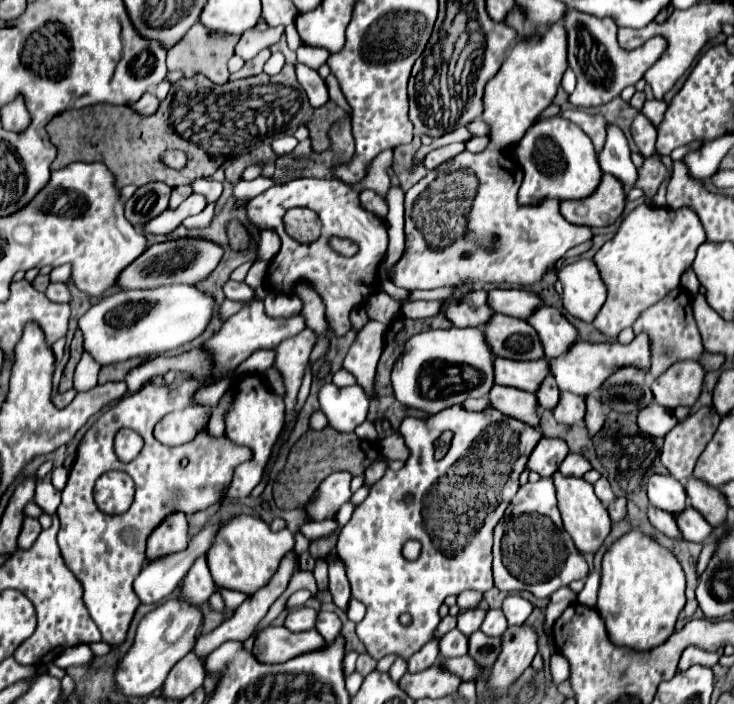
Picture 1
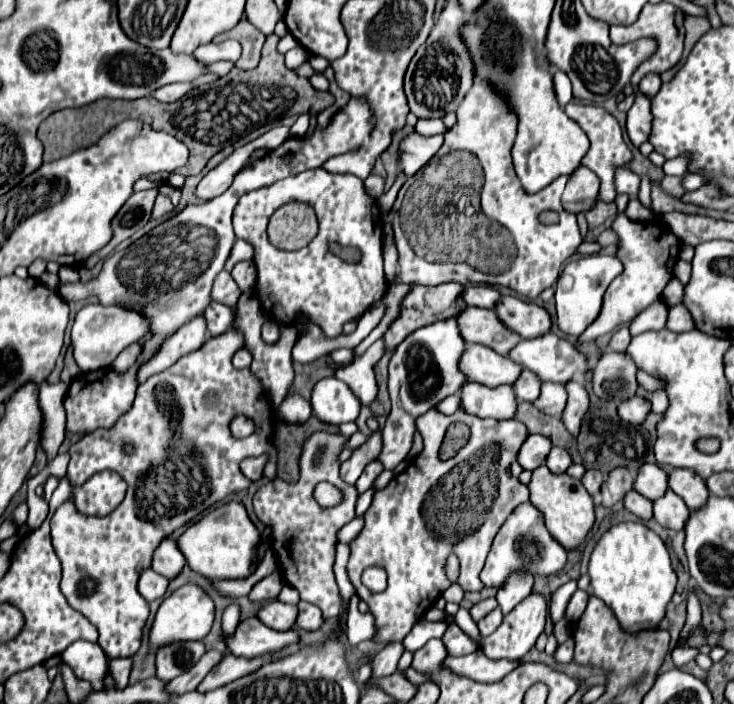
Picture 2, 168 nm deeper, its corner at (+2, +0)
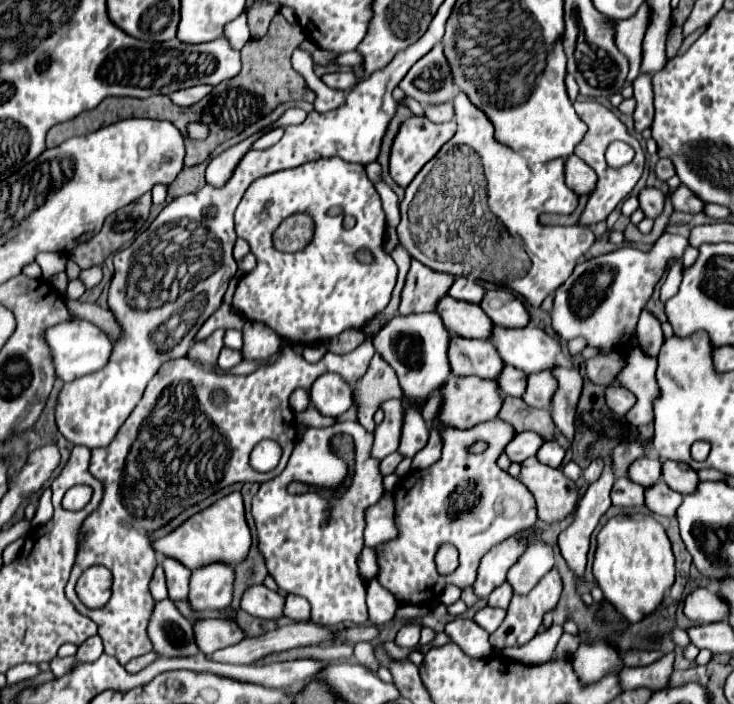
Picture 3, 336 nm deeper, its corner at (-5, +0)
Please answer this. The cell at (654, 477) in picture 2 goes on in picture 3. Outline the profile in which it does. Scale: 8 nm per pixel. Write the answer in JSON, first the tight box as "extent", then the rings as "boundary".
{"extent":[629,458,661,488],"boundary":[[[639,458],[631,464],[629,478],[643,488],[651,488],[661,480],[661,462],[657,458]]]}

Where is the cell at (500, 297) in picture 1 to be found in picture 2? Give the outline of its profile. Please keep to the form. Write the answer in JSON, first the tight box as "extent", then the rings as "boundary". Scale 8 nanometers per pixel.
{"extent":[462,286,500,308],"boundary":[[[466,286],[462,292],[462,300],[468,306],[478,308],[494,308],[500,300],[500,294],[492,286]]]}

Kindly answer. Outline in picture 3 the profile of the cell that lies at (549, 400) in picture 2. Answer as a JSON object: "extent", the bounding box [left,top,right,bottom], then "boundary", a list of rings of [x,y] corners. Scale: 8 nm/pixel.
{"extent":[523,372,557,408],"boundary":[[[537,372],[527,378],[527,390],[523,394],[523,400],[533,408],[551,408],[553,394],[557,390],[557,378],[553,372]]]}

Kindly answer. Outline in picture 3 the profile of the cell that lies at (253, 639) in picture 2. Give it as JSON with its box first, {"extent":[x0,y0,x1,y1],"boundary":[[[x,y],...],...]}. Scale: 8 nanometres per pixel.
{"extent":[193,618,245,654],"boundary":[[[205,618],[195,622],[193,630],[197,632],[197,646],[203,654],[239,644],[245,638],[245,630],[235,620]]]}

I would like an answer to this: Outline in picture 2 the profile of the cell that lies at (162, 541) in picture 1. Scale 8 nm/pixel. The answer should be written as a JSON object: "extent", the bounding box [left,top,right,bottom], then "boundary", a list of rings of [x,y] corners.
{"extent":[152,538,186,580],"boundary":[[[170,538],[162,540],[162,544],[160,544],[160,546],[156,548],[156,552],[154,552],[152,568],[154,568],[158,574],[166,576],[168,580],[174,580],[174,578],[182,572],[184,564],[186,564],[186,560],[184,560],[182,552],[178,550],[176,542],[170,540]]]}

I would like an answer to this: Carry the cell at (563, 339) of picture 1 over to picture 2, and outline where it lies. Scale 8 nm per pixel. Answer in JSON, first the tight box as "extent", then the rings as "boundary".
{"extent":[496,296,552,338],"boundary":[[[502,296],[496,304],[496,314],[508,330],[516,332],[522,338],[542,336],[552,326],[550,316],[542,306],[522,302],[514,296]]]}

